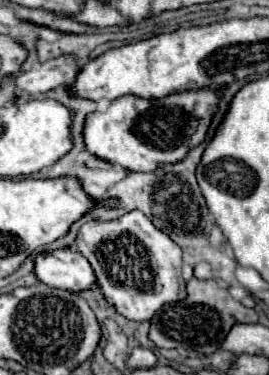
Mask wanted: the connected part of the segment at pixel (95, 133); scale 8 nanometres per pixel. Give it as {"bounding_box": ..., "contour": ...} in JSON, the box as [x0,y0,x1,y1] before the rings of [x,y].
{"bounding_box":[85,89,219,171],"contour":[[[199,89],[171,93],[161,99],[125,95],[115,99],[103,113],[95,111],[85,121],[85,143],[93,155],[121,165],[129,171],[153,171],[163,163],[183,161],[191,149],[199,147],[219,109],[219,89]]]}

